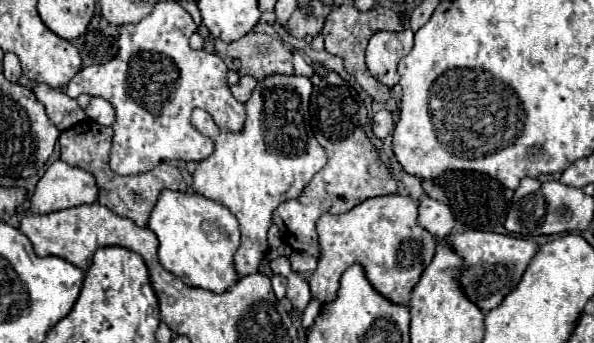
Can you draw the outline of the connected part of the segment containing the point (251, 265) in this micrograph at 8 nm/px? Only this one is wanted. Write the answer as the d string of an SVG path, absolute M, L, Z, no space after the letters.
M275 74L259 80L255 92L251 92L251 98L245 102L247 116L241 132L223 132L212 117L199 108L191 116L193 126L215 144L213 154L201 160L193 172L193 192L221 202L239 220L243 234L241 246L235 252L235 270L239 276L257 272L267 250L271 212L281 202L297 198L327 162L309 124L311 88L311 80L297 74Z

